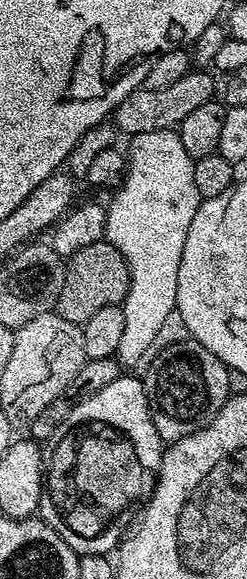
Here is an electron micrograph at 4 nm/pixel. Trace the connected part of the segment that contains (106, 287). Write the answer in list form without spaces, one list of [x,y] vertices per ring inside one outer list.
[[[106,238],[93,242],[93,246],[85,246],[85,250],[77,250],[65,264],[65,282],[61,286],[61,294],[55,303],[54,311],[67,322],[83,325],[97,314],[97,310],[105,310],[105,306],[122,305],[127,297],[131,275],[127,272],[127,263]]]

